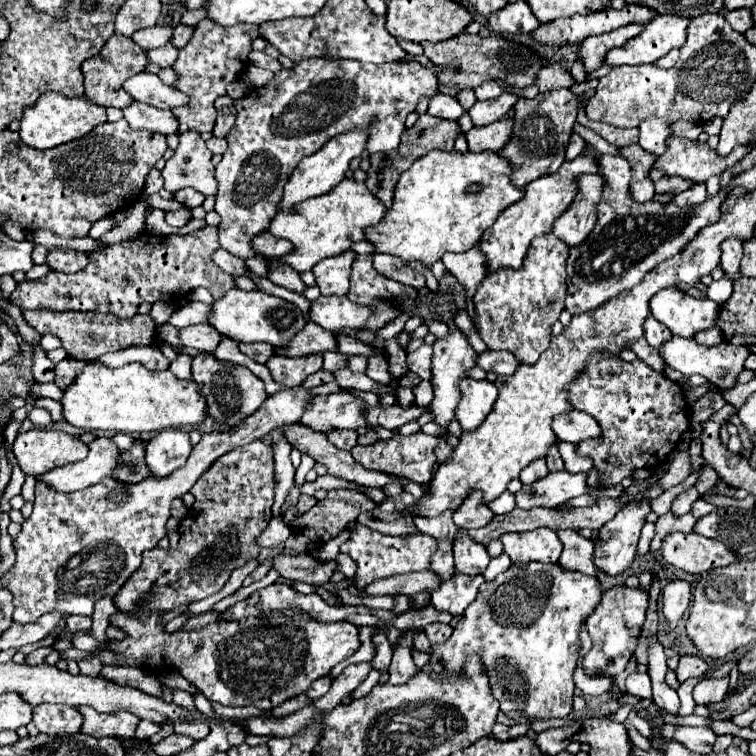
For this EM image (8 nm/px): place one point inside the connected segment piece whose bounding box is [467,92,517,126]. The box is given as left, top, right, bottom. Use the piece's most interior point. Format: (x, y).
(482, 113)

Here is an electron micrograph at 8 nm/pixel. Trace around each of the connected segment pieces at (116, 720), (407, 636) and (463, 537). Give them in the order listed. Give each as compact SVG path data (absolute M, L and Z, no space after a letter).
M77 706L77 710L83 716L81 732L105 738L105 736L119 736L119 738L135 738L137 728L137 716L129 712L115 712L115 714L99 714L97 710L89 706Z
M413 630L401 634L399 638L399 646L393 652L393 660L389 666L389 684L405 684L419 672L419 668L411 658L411 646L413 646Z
M459 528L455 538L457 538L455 540L455 548L453 548L453 552L455 552L455 568L461 574L469 574L469 576L481 574L487 568L489 560L491 560L491 556L487 554L485 546L477 544L467 534L465 528Z

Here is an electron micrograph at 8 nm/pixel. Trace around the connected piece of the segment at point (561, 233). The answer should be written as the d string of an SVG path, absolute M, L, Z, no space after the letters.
M581 174L575 178L577 196L569 206L569 212L557 220L553 234L561 238L567 246L579 244L593 230L597 220L597 204L601 200L605 178L603 174Z

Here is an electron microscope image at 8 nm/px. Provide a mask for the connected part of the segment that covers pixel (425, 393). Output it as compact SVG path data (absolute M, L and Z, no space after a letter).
M423 380L419 386L415 386L413 394L415 394L415 404L421 404L421 406L429 406L429 400L433 400L433 388L427 380Z

